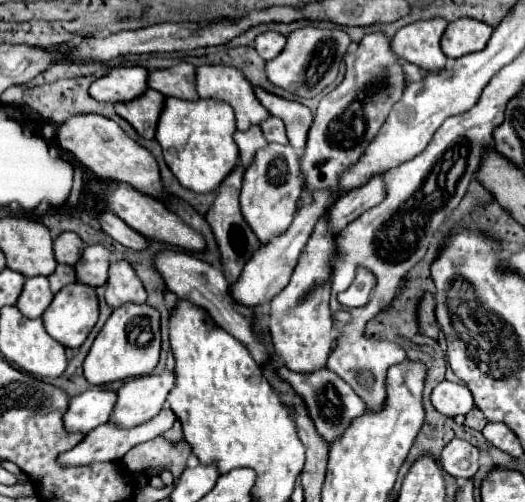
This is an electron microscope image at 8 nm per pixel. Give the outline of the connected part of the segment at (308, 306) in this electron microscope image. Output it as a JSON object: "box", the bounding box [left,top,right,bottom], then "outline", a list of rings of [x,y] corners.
{"box":[270,217,336,373],"outline":[[[322,217],[300,255],[294,275],[286,289],[270,303],[270,335],[280,361],[296,373],[314,373],[326,367],[332,349],[332,319],[328,309],[330,299],[330,263],[336,237],[328,229],[328,219]]]}

